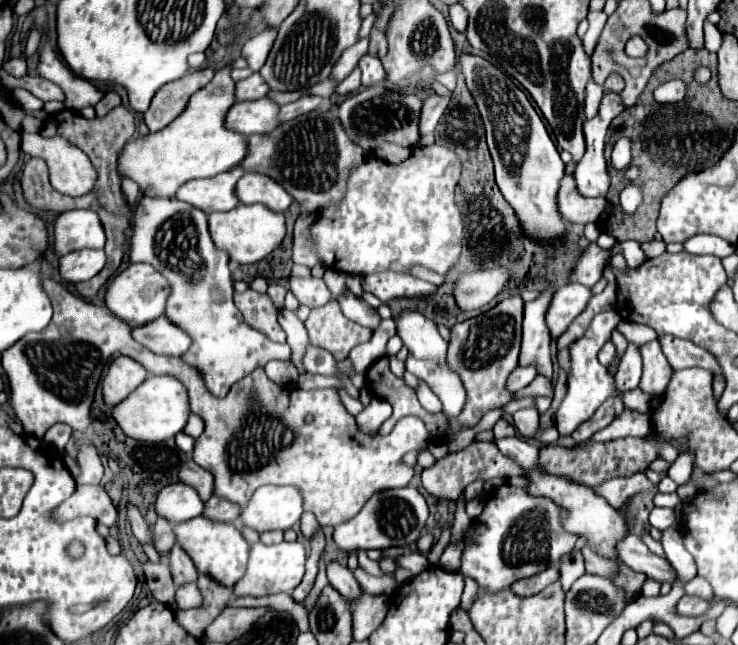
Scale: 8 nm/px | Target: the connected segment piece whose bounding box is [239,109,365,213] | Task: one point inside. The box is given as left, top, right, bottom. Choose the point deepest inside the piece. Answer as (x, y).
(311, 156)

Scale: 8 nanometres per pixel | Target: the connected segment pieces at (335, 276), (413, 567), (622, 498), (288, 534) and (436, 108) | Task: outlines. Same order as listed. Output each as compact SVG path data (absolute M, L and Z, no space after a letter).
M327 269L325 271L325 285L329 287L329 291L337 297L345 291L345 273L339 273L339 271L333 271L333 269Z
M407 549L405 553L401 553L397 559L397 565L403 569L409 569L413 575L419 575L423 569L427 569L427 557L421 551L411 551Z
M635 473L631 477L617 477L617 479L609 479L597 487L593 487L595 495L605 497L605 501L611 507L621 507L629 497L639 495L647 489L651 489L653 483L643 475L643 473Z
M300 521L295 523L292 528L281 531L284 535L284 540L281 543L251 545L247 571L233 587L235 597L265 597L265 595L275 595L275 593L291 593L301 583L303 573L305 573L307 551L303 547L303 543L297 541L299 529Z
M431 93L421 107L421 139L419 139L419 147L427 147L433 145L433 131L437 127L439 117L443 115L445 107L449 103L449 97L441 97L437 93Z

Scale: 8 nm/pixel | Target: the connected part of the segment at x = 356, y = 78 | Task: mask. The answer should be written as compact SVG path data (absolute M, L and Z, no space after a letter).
M357 66L343 83L337 85L337 93L339 93L339 95L351 95L351 93L355 93L360 86L361 70Z

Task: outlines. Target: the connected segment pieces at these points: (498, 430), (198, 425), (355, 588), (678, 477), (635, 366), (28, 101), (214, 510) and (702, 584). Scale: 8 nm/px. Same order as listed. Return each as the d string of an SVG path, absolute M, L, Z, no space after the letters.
M499 419L493 427L493 433L495 433L495 439L501 439L501 437L509 437L509 435L515 435L515 427L509 425L505 419Z
M191 413L183 431L185 431L187 435L191 435L193 439L197 439L197 437L203 433L203 427L205 427L205 425L203 425L203 419L201 419L199 415L193 415L193 413Z
M331 561L327 565L327 579L329 579L329 585L335 587L349 601L357 599L363 593L359 583L355 581L353 573L345 565L339 565L337 561Z
M689 449L685 453L679 453L679 457L675 459L675 463L671 465L669 469L669 477L677 483L677 485L685 485L689 481L689 475L691 475L691 467L695 463L695 451Z
M629 343L629 347L619 363L619 371L615 373L617 391L635 389L641 379L641 367L643 365L641 365L641 357L639 357L639 347L635 343Z
M15 89L13 91L13 99L21 105L21 107L25 107L25 109L43 109L43 101L41 99L37 99L33 93L29 93L27 89Z
M213 495L213 499L209 499L209 503L205 503L205 517L207 519L213 519L213 521L219 521L219 523L235 523L239 519L239 513L241 513L241 507L231 503L231 501L225 501L225 499L217 499Z
M699 575L685 585L685 593L687 595L699 595L703 599L711 599L711 595L713 595L711 593L711 585L703 577L699 577Z

